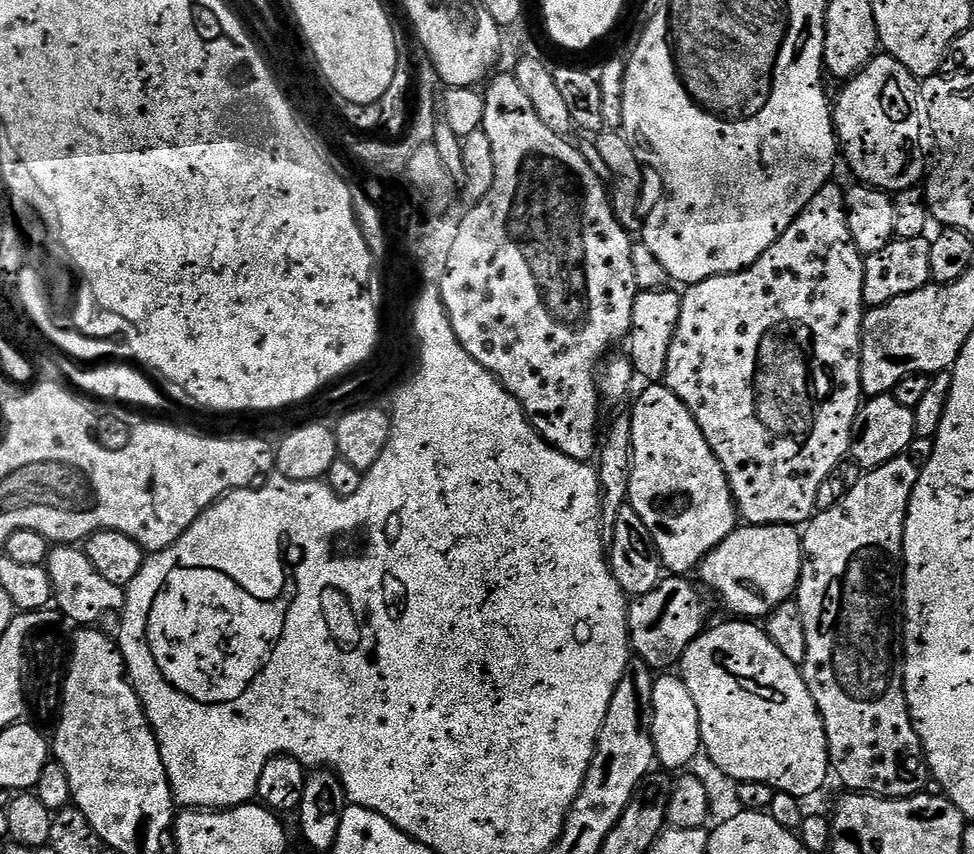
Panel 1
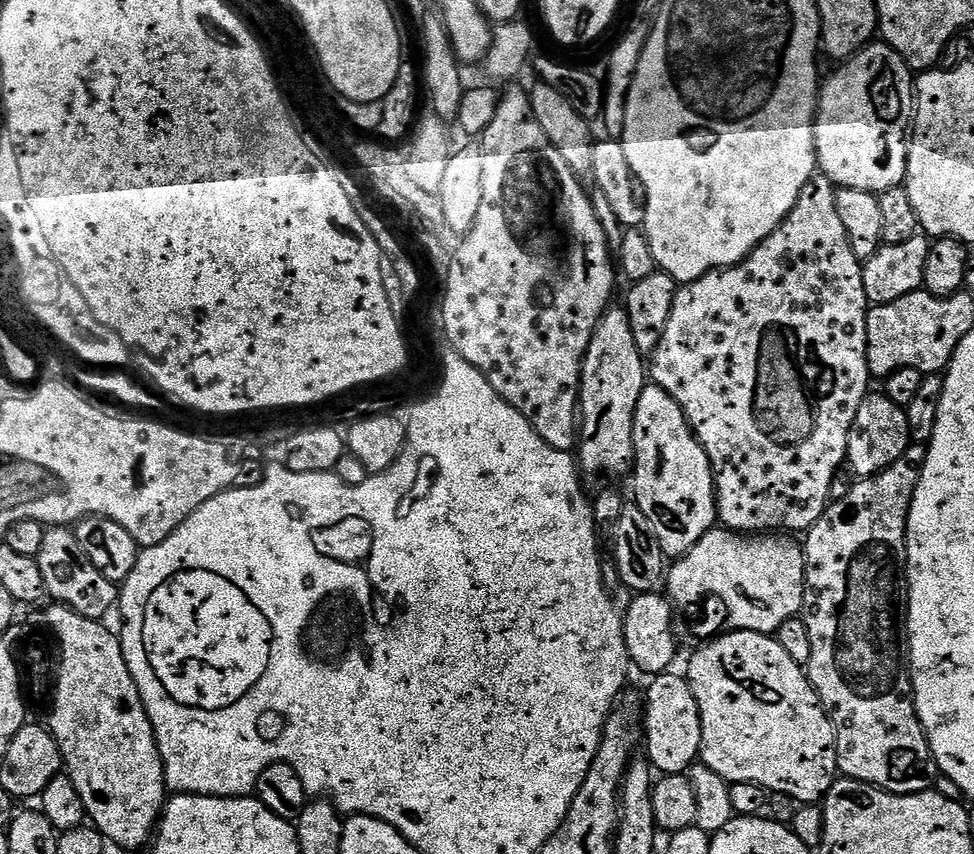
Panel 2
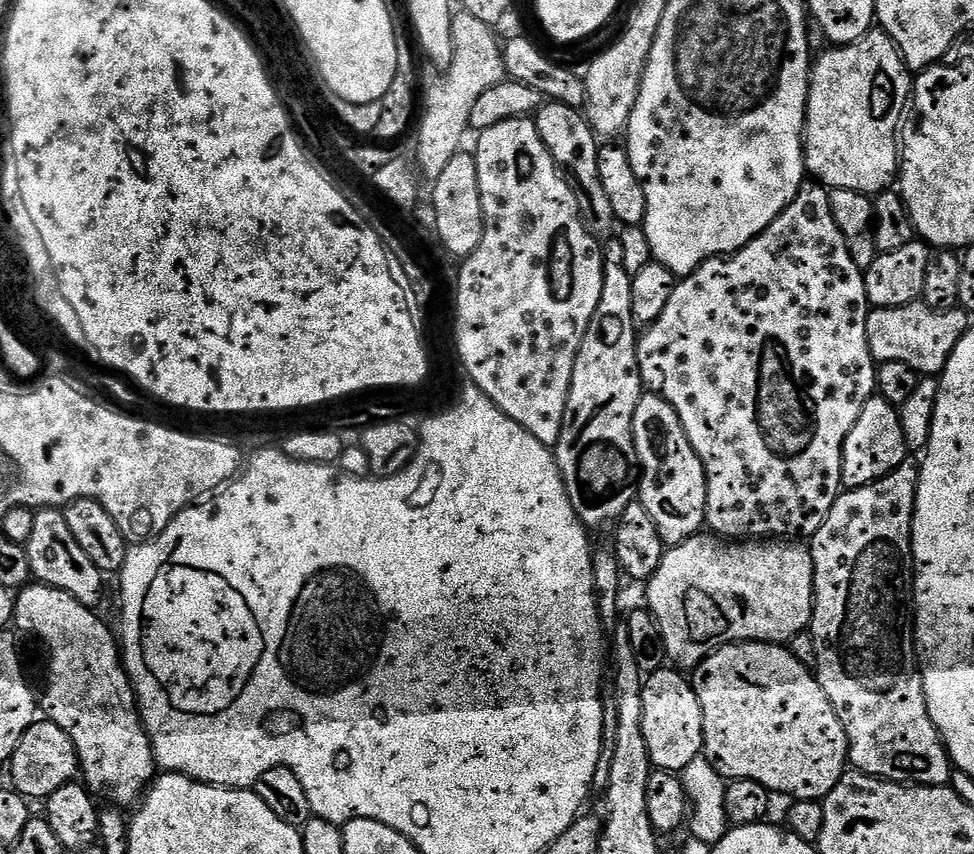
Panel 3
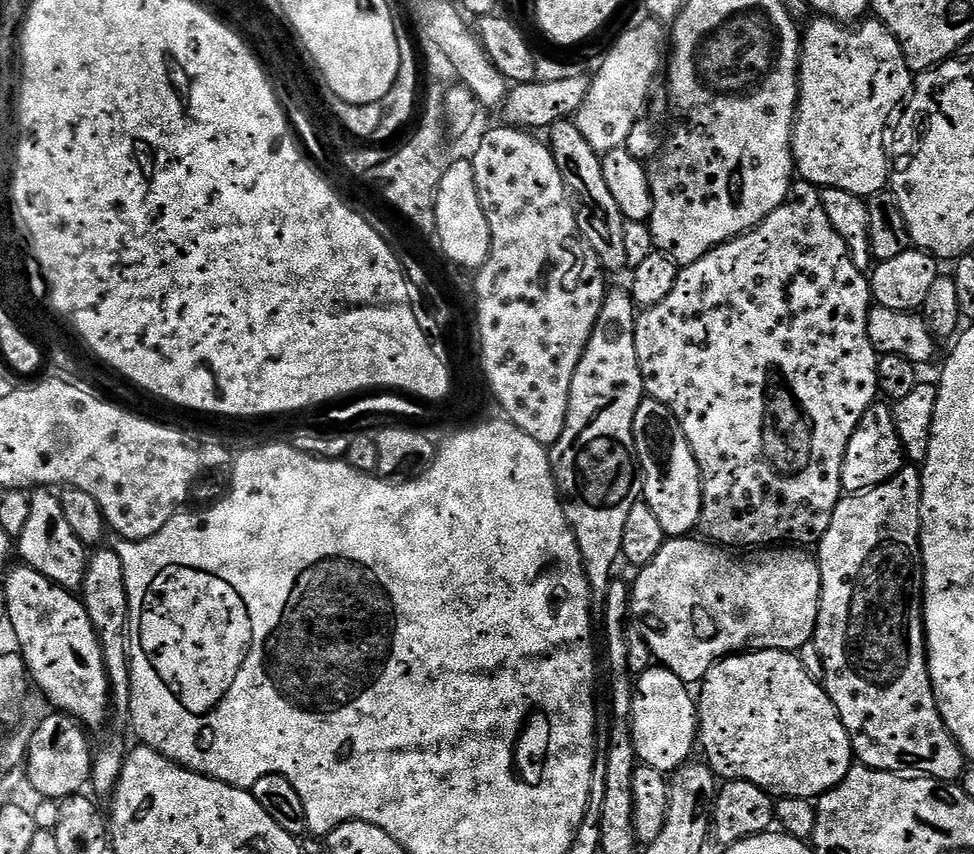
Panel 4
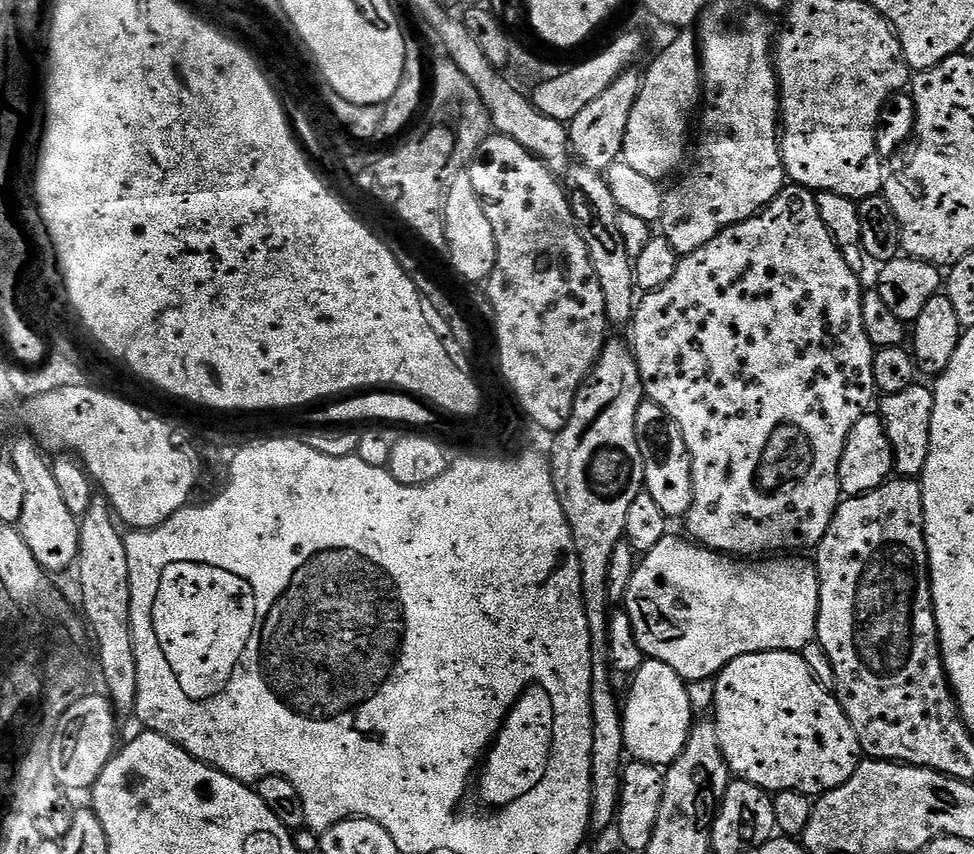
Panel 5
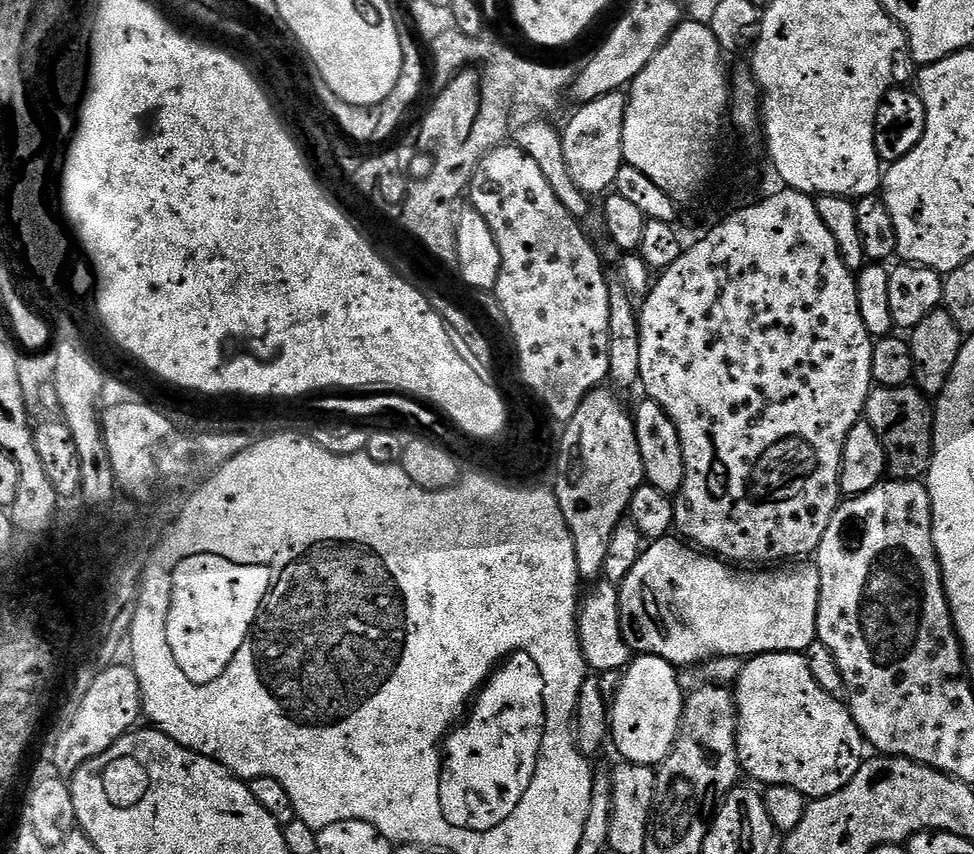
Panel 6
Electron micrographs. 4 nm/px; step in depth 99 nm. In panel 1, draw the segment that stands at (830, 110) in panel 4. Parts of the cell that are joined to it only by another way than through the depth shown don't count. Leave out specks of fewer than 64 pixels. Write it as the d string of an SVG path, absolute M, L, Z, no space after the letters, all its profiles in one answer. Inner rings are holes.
M877 54L873 56L872 61L864 67L856 76L847 81L843 85L840 97L834 103L834 111L832 114L832 123L836 127L836 139L838 141L839 151L842 153L842 160L848 163L848 168L857 176L861 185L869 188L879 188L880 191L889 194L899 194L907 190L907 188L915 188L925 179L926 168L924 172L924 156L920 153L920 124L922 128L922 84L917 77L910 74L910 70L906 70L906 66L902 66L902 62L898 62L893 56L887 54Z

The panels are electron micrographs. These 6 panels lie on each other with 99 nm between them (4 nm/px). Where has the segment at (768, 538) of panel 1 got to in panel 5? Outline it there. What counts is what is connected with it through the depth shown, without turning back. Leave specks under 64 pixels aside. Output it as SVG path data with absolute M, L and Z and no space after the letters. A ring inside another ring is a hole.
M666 535L662 538L662 542L658 542L658 546L654 546L654 550L643 553L642 559L637 563L634 578L630 578L628 592L622 601L630 622L634 626L634 638L647 659L657 660L670 666L670 670L677 672L686 682L711 680L719 676L722 669L739 656L755 652L800 652L816 640L816 619L820 609L820 575L817 574L816 565L811 559L799 560L801 558L799 555L788 554L783 558L760 558L755 562L749 562L744 558L733 558L722 552L714 552L681 536Z

